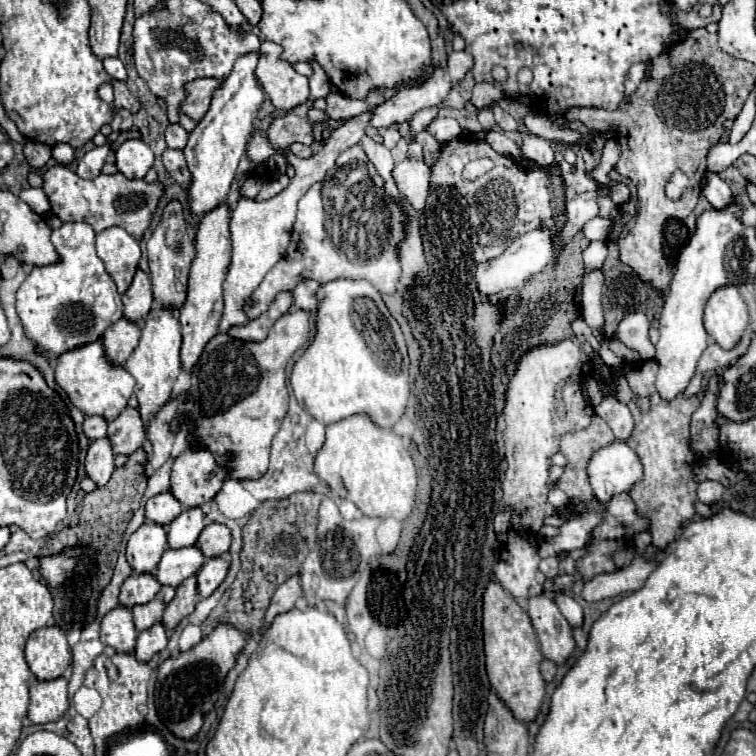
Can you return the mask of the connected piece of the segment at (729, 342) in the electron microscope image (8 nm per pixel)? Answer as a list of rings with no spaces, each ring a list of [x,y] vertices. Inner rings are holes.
[[[736,286],[718,288],[718,292],[714,292],[714,296],[706,302],[704,328],[722,348],[734,348],[742,338],[746,324],[748,306]]]

